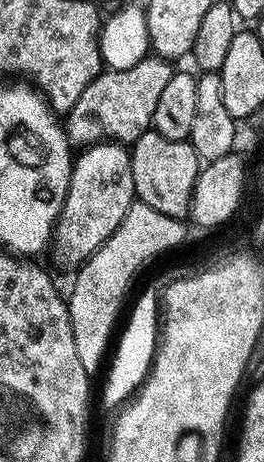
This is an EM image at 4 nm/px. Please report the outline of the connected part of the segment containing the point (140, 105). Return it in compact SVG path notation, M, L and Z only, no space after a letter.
M147 55L140 63L127 69L107 68L88 85L84 95L76 101L76 107L65 114L64 128L71 146L99 145L101 141L116 141L120 145L133 146L134 141L154 124L156 102L159 101L168 79L176 72L169 60L157 55Z

